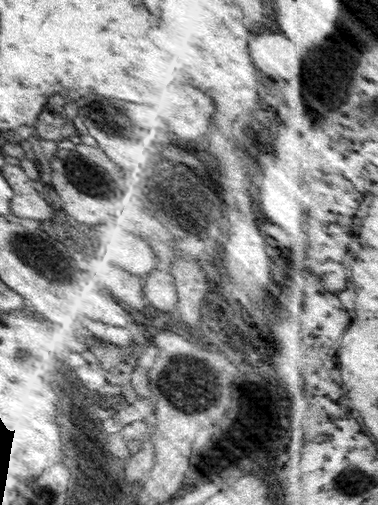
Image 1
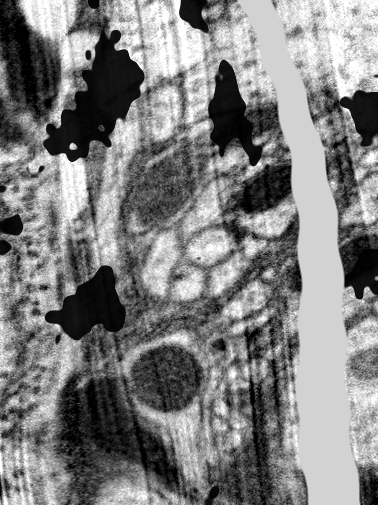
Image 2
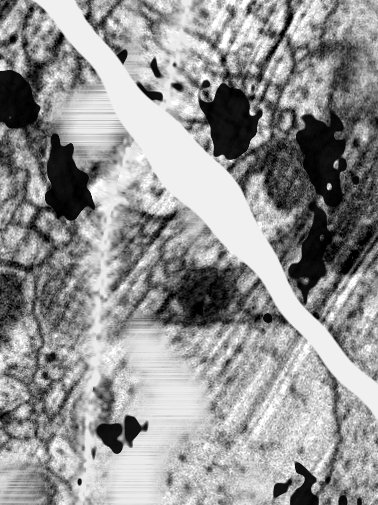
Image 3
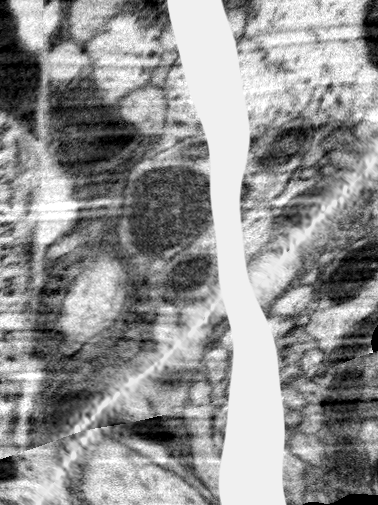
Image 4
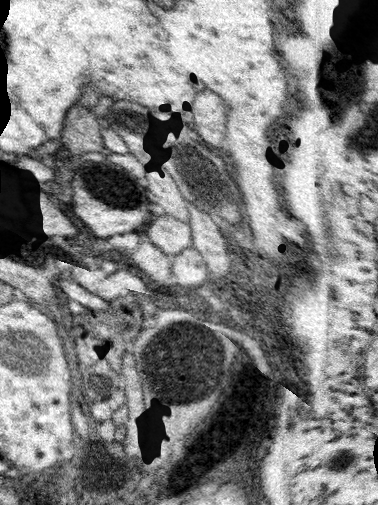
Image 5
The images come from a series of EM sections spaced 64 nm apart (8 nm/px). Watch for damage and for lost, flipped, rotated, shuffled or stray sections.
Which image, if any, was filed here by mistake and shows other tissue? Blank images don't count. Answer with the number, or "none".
3

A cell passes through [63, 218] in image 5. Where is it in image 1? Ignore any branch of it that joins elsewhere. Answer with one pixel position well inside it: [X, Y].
[25, 203]

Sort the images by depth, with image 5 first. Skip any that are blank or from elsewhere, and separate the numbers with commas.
5, 2, 1, 4

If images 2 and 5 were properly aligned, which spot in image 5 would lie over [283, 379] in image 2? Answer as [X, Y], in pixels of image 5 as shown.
[56, 358]

